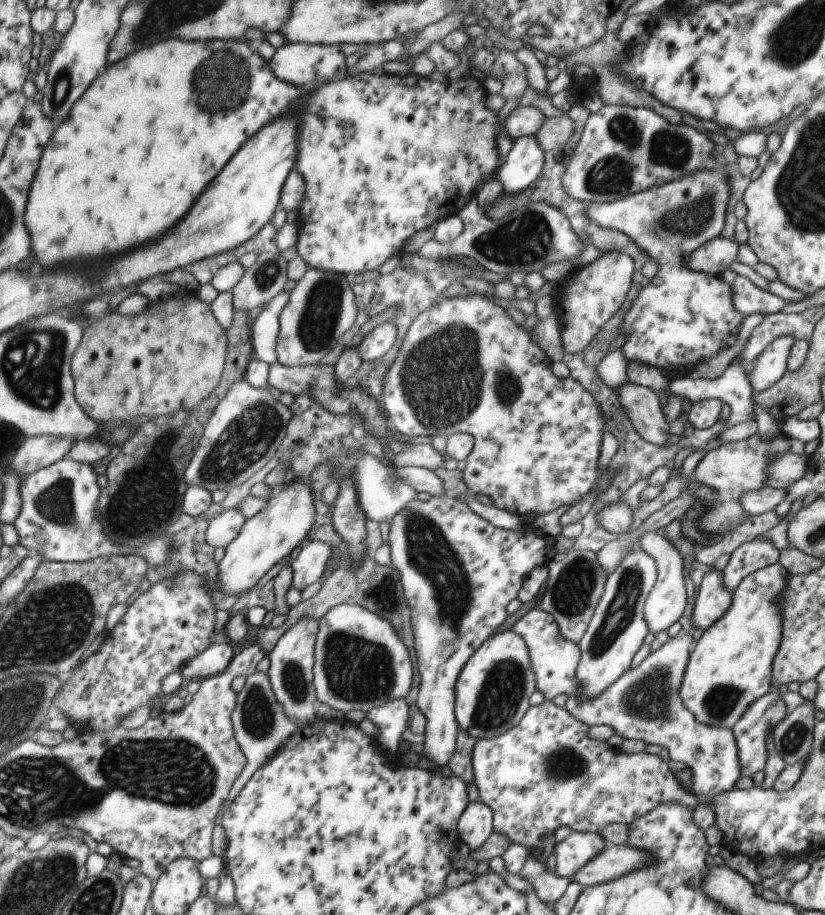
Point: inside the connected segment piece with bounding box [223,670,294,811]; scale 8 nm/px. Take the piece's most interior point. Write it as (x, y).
(261, 726)

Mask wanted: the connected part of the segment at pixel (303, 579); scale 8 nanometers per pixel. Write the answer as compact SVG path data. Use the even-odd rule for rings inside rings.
M311 540L306 546L301 546L290 564L293 574L291 586L302 592L310 584L318 582L331 552L332 547L318 540Z

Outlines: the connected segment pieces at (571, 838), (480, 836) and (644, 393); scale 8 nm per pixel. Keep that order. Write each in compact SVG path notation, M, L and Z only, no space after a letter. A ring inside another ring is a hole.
M572 831L564 841L555 844L553 854L556 856L557 874L572 880L606 845L600 833Z
M480 799L469 801L466 810L457 822L457 831L461 842L466 843L470 850L480 848L480 845L493 833L493 812Z
M628 381L618 390L617 396L620 404L622 404L622 408L624 408L624 412L626 412L628 418L630 418L634 430L636 430L646 442L652 443L655 449L668 446L668 440L670 440L672 434L669 432L670 422L666 420L666 416L664 416L662 412L661 405L663 398L661 395L650 388L645 388L644 386L639 386L638 384L634 384L634 382Z

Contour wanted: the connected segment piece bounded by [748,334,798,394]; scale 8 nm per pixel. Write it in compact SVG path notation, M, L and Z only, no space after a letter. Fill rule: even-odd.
M793 334L779 336L759 354L754 370L748 375L756 394L770 388L787 371L787 358L796 341Z

